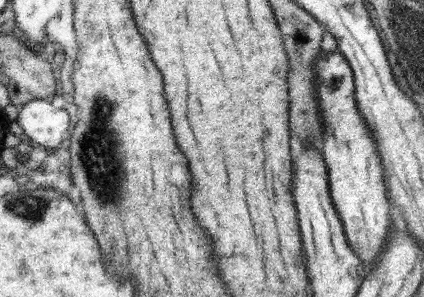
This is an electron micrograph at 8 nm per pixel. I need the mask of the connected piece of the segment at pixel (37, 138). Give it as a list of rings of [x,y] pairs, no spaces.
[[[48,100],[25,102],[18,111],[16,121],[32,145],[43,145],[47,149],[59,147],[72,127],[69,112],[54,108]]]

